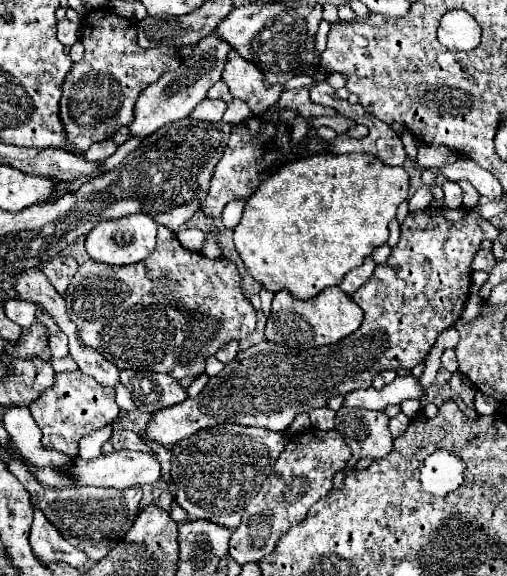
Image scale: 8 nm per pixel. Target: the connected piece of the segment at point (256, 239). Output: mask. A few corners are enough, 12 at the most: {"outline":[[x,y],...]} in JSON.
{"outline":[[372,154],[282,166],[234,246],[310,300],[388,240],[404,168]]}

